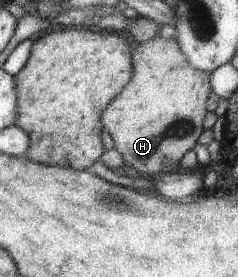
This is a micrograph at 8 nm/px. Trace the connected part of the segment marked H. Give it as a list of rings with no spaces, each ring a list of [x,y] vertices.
[[[160,35],[139,43],[133,54],[133,68],[135,73],[131,81],[115,95],[101,114],[103,131],[110,134],[113,149],[123,157],[123,164],[132,167],[140,176],[176,172],[184,153],[192,149],[202,133],[206,97],[211,88],[208,85],[208,72],[192,68],[176,38],[163,38]]]

